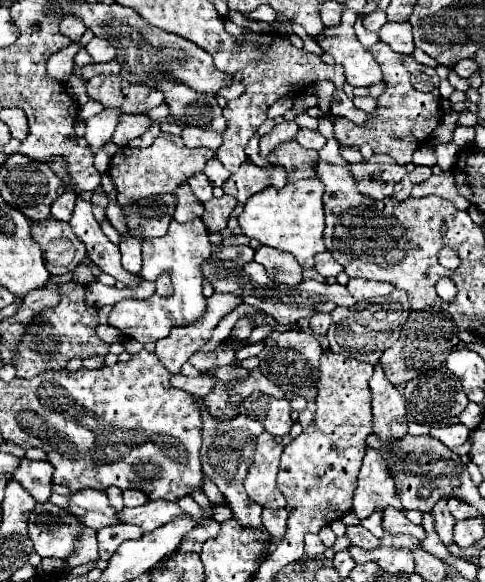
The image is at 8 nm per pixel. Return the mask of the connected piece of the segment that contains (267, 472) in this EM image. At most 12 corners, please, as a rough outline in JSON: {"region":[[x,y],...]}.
{"region":[[270,434],[256,442],[246,476],[248,496],[284,508],[276,474],[284,446]]}

